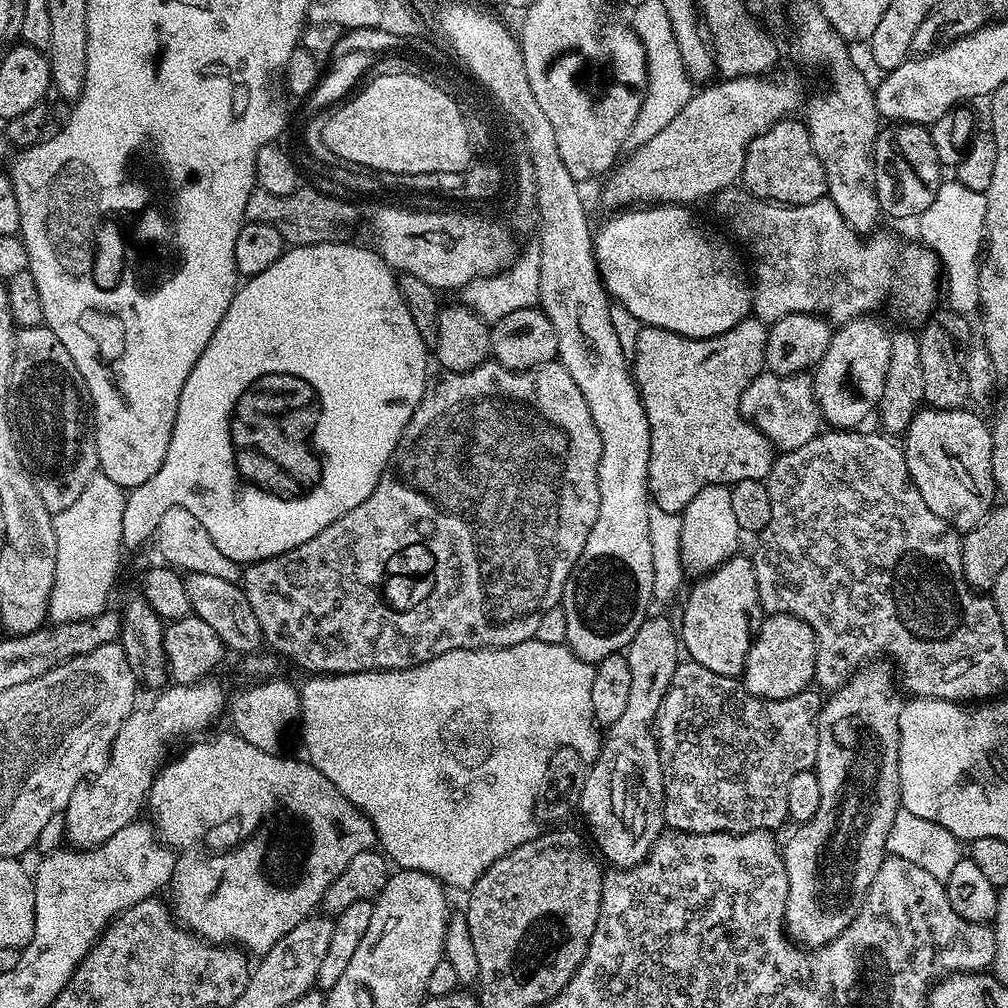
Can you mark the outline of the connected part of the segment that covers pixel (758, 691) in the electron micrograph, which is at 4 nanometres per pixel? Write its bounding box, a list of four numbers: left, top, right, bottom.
[742,612,816,700]

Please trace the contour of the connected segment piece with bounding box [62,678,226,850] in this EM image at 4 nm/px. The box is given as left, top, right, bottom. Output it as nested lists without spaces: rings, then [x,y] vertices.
[[[212,678],[199,680],[197,684],[172,684],[153,696],[156,697],[145,708],[133,708],[126,722],[122,722],[122,730],[118,730],[114,738],[104,769],[78,785],[74,794],[70,794],[62,821],[71,847],[77,850],[97,848],[114,838],[122,826],[133,823],[152,788],[152,780],[169,755],[168,747],[179,740],[187,741],[207,733],[207,728],[226,712],[224,688],[215,684]]]

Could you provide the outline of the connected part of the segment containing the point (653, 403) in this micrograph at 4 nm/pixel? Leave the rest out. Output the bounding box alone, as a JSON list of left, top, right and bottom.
[630,318,774,514]

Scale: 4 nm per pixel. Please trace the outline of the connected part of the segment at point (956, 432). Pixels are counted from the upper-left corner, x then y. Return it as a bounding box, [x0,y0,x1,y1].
[902,407,997,530]

